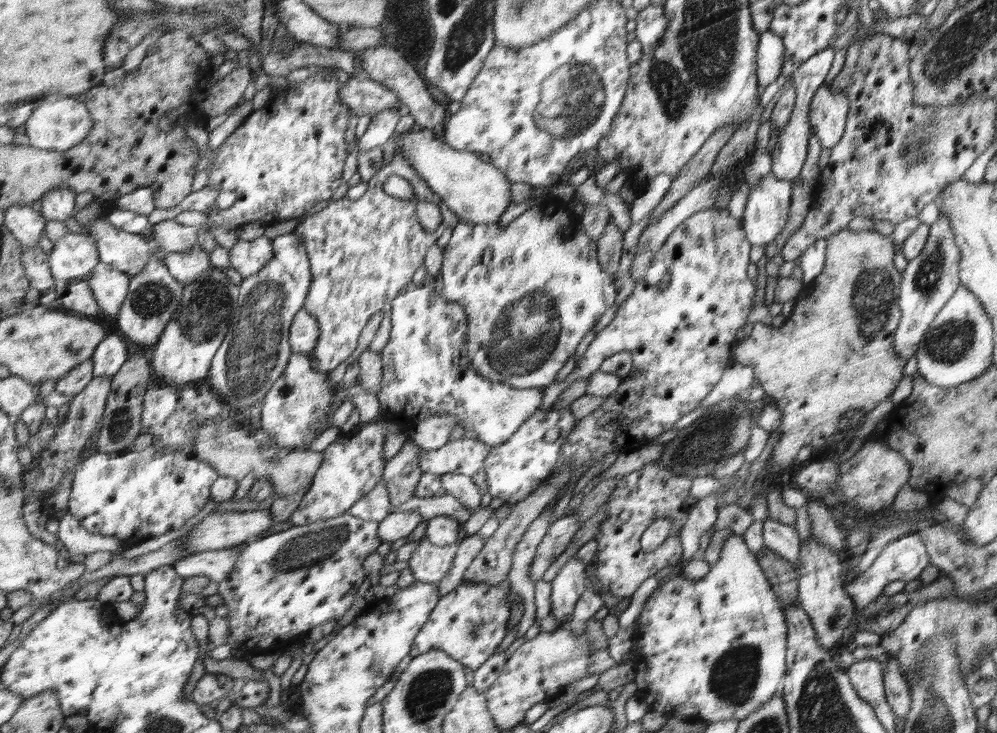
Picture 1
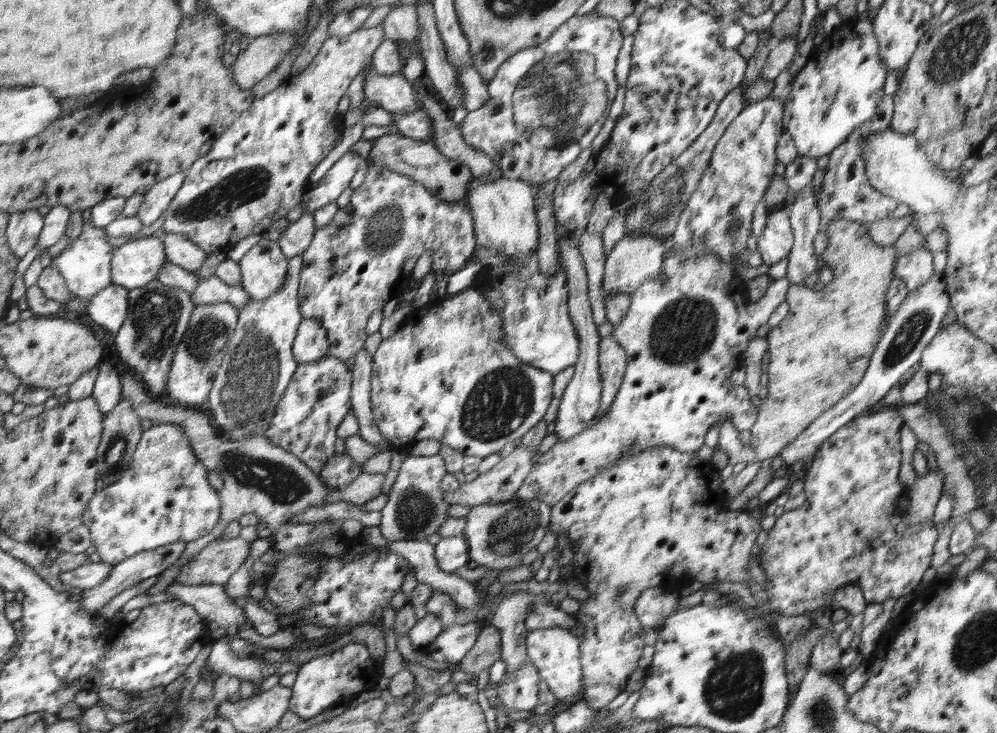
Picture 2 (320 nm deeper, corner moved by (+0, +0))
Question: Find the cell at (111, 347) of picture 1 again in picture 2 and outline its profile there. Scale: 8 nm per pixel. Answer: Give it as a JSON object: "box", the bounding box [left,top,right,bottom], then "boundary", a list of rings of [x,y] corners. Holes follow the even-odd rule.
{"box":[93,361,121,412],"boundary":[[[106,361],[100,365],[96,377],[96,388],[93,396],[98,401],[99,408],[110,412],[121,400],[121,376],[112,362]]]}

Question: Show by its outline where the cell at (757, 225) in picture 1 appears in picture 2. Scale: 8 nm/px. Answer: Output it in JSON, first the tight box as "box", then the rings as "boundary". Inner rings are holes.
{"box":[757,206,792,267],"boundary":[[[785,206],[777,207],[776,211],[768,214],[766,227],[762,237],[757,241],[757,250],[760,252],[763,263],[769,267],[780,263],[791,254],[792,232],[791,222],[788,222],[791,212]]]}

